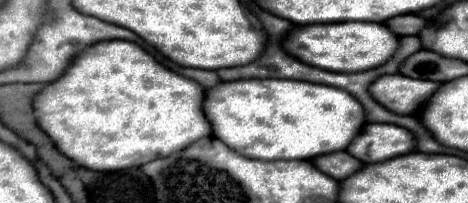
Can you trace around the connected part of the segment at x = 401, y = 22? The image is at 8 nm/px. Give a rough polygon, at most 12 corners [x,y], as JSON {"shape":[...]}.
{"shape":[[398,16],[386,20],[396,36],[416,36],[426,28],[420,16]]}

